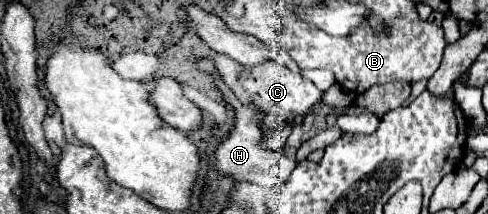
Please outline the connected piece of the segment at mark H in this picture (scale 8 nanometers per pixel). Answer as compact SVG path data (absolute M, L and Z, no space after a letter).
M203 57L203 59L197 61L197 71L199 73L209 73L213 77L215 87L219 89L221 97L235 111L235 123L229 129L227 137L217 145L217 151L215 151L217 171L223 177L237 179L237 181L251 181L251 183L257 183L257 185L263 185L263 187L277 187L279 183L285 183L297 163L289 161L285 155L269 151L267 147L261 145L263 143L263 129L261 129L261 125L255 123L255 107L249 107L249 105L245 105L245 103L239 101L239 97L231 91L231 87L227 83L223 83L221 75L215 69L209 69L209 59L207 57Z

